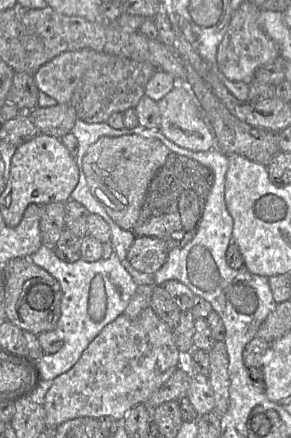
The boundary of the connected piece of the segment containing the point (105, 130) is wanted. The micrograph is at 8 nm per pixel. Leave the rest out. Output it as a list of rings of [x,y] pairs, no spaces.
[[[77,118],[71,133],[74,134],[78,141],[76,164],[79,172],[79,182],[71,193],[70,199],[76,198],[77,202],[79,202],[80,200],[83,201],[83,198],[87,197],[87,191],[85,190],[85,194],[82,196],[79,195],[84,189],[84,181],[86,181],[85,173],[83,170],[83,157],[88,147],[102,136],[123,136],[125,134],[130,134],[130,129],[115,129],[106,122],[87,123]]]

